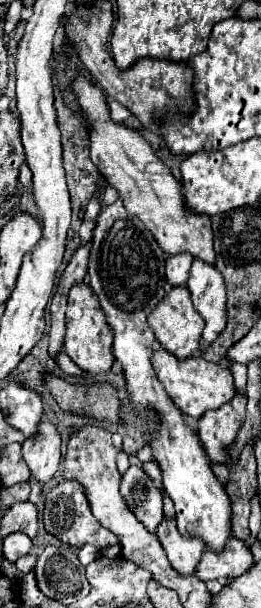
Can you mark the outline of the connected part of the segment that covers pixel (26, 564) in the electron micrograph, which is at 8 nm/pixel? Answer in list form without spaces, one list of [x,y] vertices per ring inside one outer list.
[[[24,555],[24,557],[20,557],[20,559],[16,561],[16,567],[18,567],[18,571],[20,571],[22,575],[28,575],[28,573],[34,569],[36,561],[37,557],[34,557],[34,555]]]

